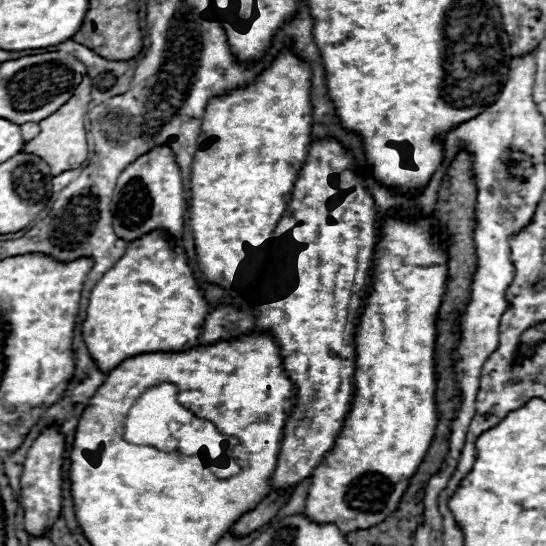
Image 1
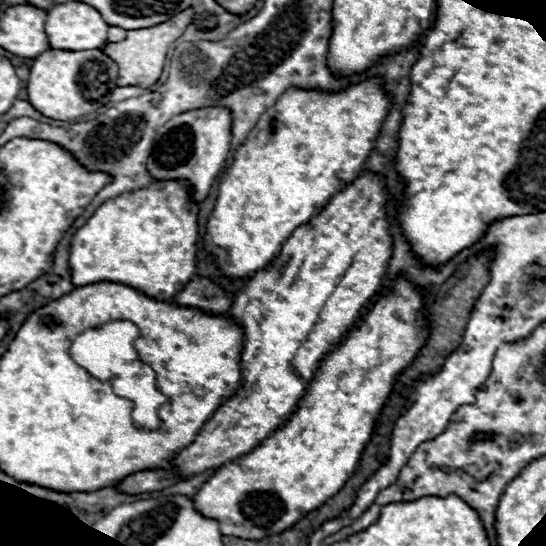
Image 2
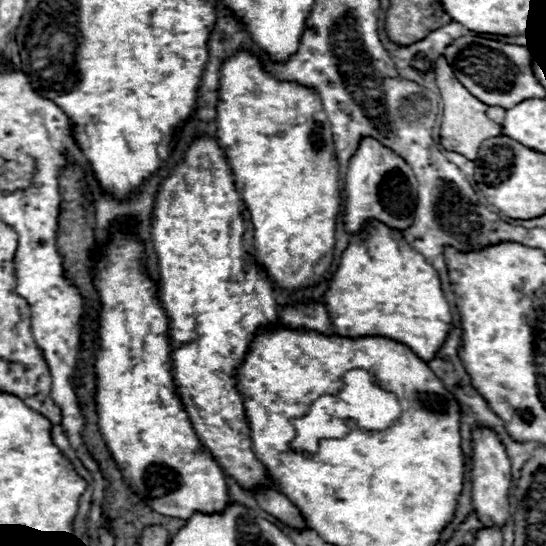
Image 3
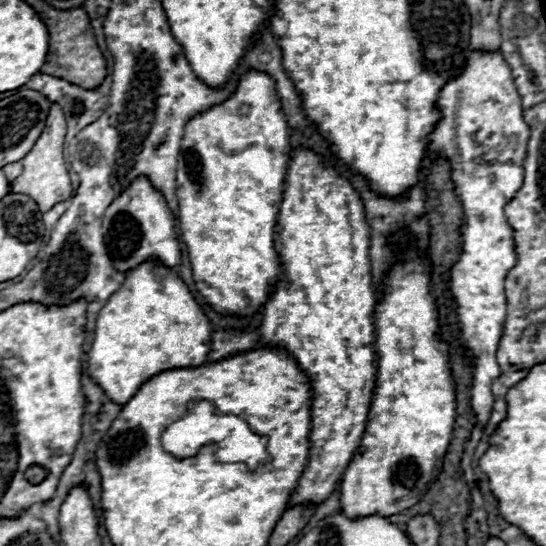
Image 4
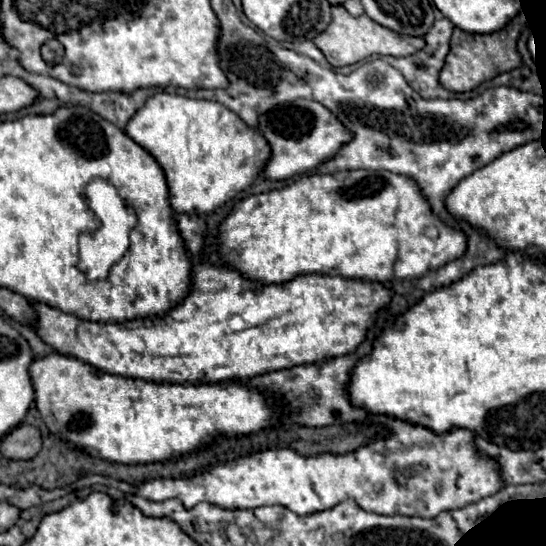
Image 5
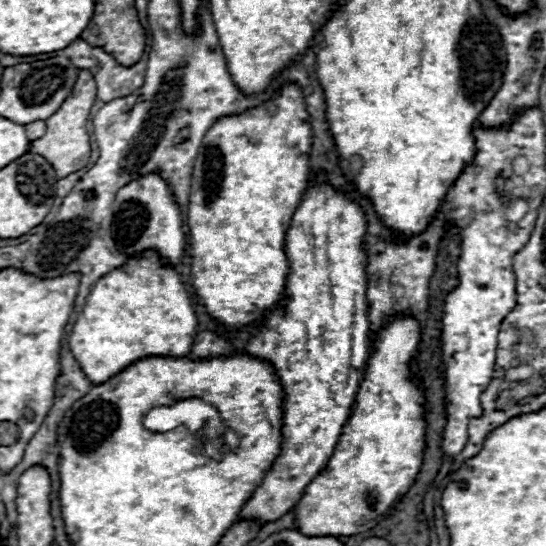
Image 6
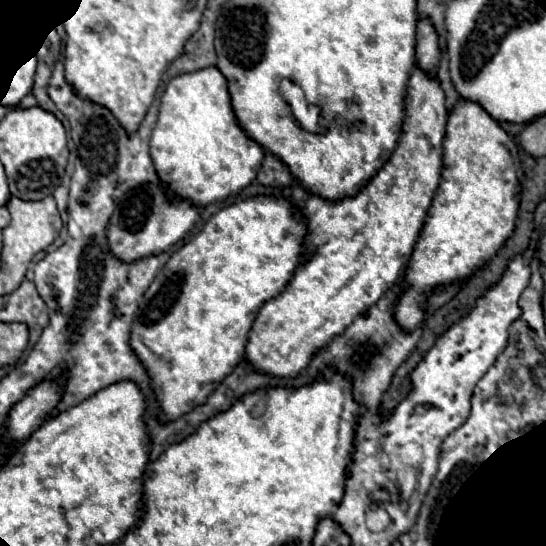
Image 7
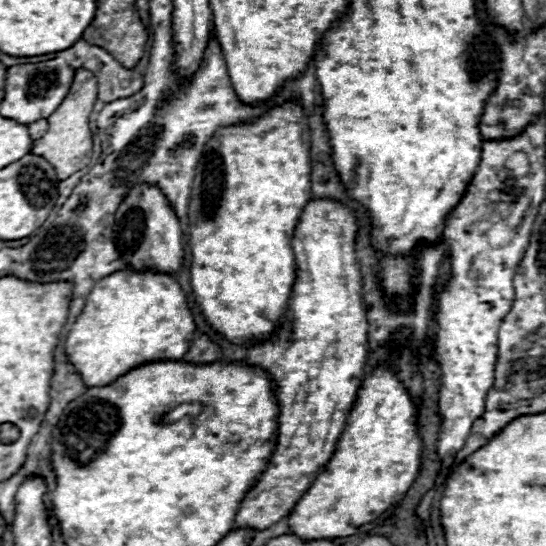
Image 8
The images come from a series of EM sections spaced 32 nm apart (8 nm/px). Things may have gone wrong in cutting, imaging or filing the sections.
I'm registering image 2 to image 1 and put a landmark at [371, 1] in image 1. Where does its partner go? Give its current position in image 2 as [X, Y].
[479, 65]

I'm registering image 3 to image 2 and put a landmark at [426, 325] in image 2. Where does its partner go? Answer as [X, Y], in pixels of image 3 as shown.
[92, 242]

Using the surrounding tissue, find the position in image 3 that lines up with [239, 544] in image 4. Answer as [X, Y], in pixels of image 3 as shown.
[337, 520]

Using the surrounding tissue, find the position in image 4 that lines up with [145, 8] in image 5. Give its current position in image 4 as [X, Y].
[0, 378]

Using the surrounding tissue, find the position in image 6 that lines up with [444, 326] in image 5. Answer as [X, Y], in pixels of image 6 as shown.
[366, 120]

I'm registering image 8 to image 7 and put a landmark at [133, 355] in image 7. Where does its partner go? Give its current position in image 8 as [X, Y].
[228, 118]

